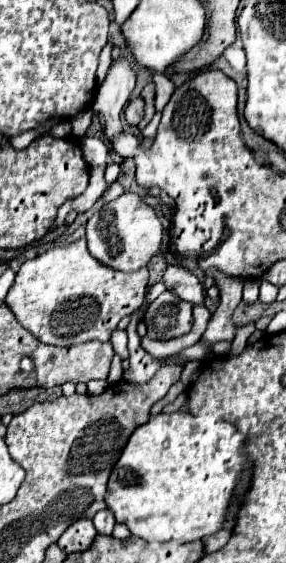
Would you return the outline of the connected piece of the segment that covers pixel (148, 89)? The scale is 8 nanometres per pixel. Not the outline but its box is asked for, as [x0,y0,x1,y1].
[138,81,156,131]

